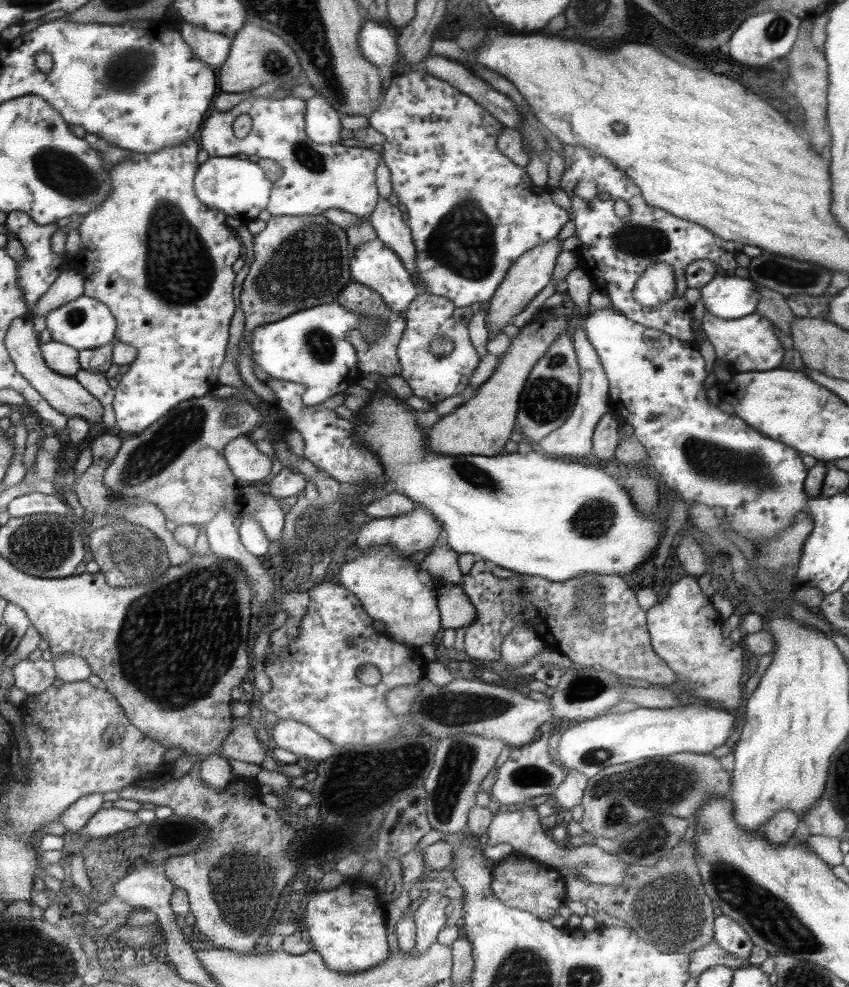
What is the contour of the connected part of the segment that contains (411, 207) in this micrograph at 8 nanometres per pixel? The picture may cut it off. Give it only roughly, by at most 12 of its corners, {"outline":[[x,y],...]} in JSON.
{"outline":[[422,67],[369,126],[420,292],[490,302],[570,212]]}

